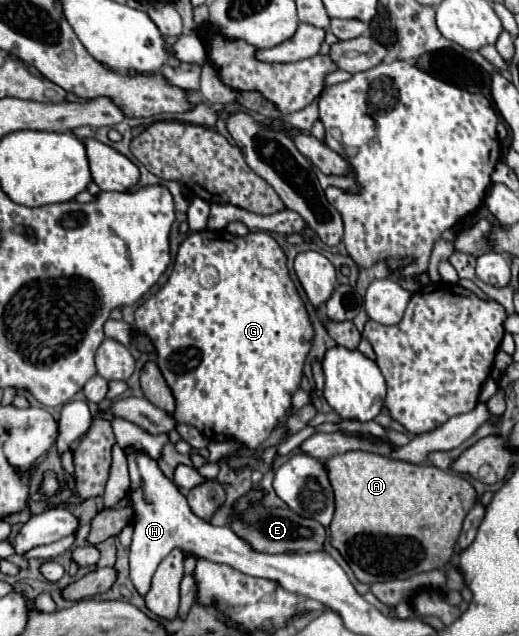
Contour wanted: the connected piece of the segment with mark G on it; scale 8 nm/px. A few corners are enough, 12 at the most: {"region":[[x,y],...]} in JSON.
{"region":[[191,232],[109,318],[147,334],[173,418],[249,450],[313,326],[267,232]]}

